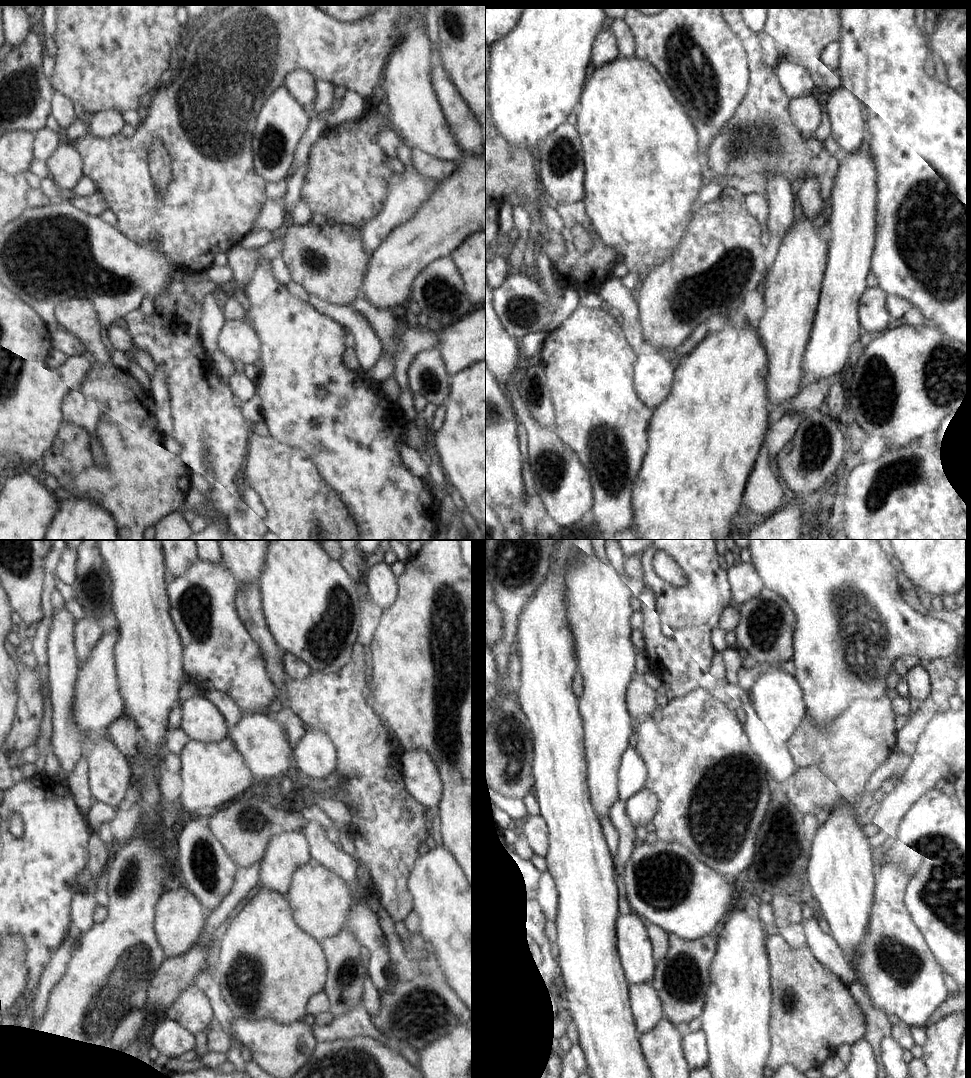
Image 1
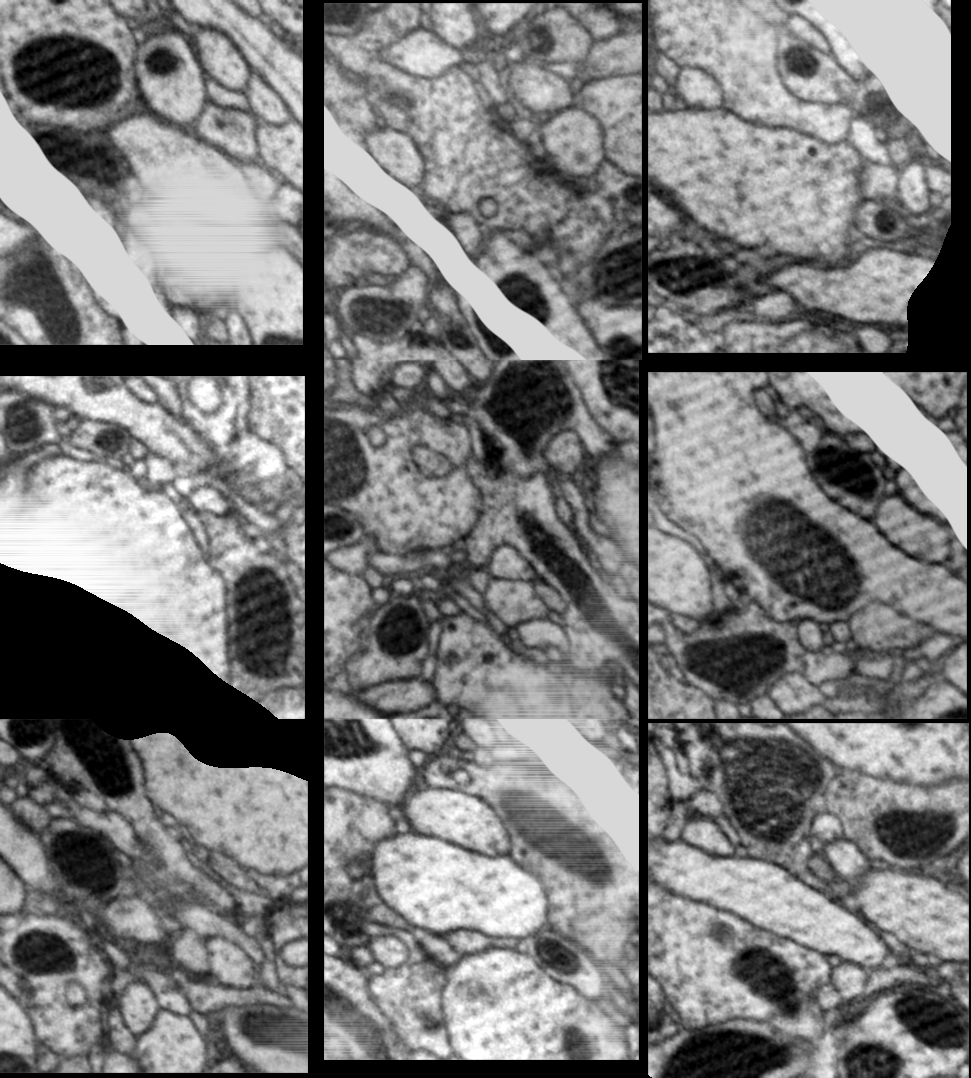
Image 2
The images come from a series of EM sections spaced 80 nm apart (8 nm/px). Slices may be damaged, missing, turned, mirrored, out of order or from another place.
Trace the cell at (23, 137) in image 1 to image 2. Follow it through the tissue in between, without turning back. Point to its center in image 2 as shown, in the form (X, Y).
(793, 695)

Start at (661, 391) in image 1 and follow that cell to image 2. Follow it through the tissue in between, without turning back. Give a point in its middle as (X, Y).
(694, 89)

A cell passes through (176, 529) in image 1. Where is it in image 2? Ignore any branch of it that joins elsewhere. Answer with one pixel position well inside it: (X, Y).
(388, 951)

